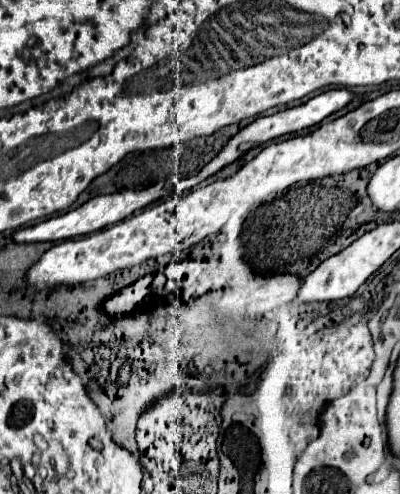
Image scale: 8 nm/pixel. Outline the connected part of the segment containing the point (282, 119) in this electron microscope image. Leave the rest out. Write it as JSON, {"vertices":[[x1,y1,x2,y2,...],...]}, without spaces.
{"vertices":[[347,88,327,90,327,92,321,92,319,96,315,96,315,98,307,100,307,102,305,102,305,104,301,104,301,106,281,110,281,112,277,112,277,114,273,114,273,116,257,118,255,122,251,122,249,126,245,126,243,130,239,130,239,134,235,134,235,136,227,142,227,146,219,152,219,156,217,156,217,158,213,158,213,160,211,160,209,164,206,164,197,174,200,173,199,175,205,178,208,172,207,170,209,170,209,166,211,167,211,174,217,174,221,168,225,168,227,164,231,164,231,162,235,162,237,158,241,158,241,156,245,154,245,150,253,148,253,146,257,146,257,144,261,144,261,142,269,142,269,140,279,138,279,136,283,136,283,134,293,134,293,132,301,132,301,130,305,130,305,128,317,126,321,120,325,120,325,118,327,118,327,116,331,116,333,112,337,112,337,110,345,108,353,98,355,98,355,96,353,96,353,92,349,92]]}

